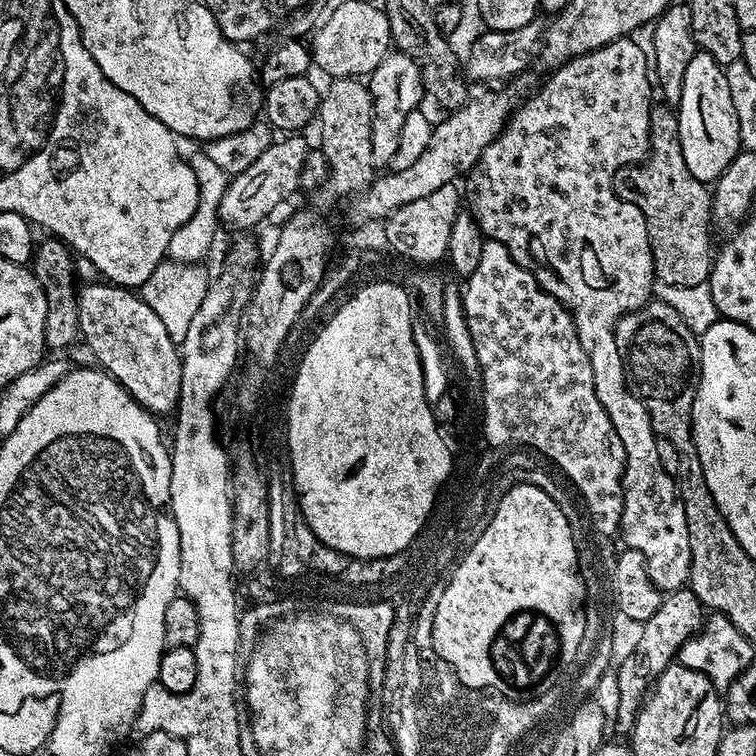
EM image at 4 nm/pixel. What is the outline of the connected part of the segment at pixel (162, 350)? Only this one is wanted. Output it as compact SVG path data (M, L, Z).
M93 282L87 283L81 287L79 291L79 320L80 320L80 333L83 343L86 342L89 350L92 352L93 356L98 360L97 365L109 376L115 377L116 381L120 383L126 391L135 398L136 402L140 404L148 412L155 416L162 416L162 414L171 415L177 406L177 402L181 398L181 386L182 386L182 364L181 364L181 351L179 350L177 341L168 334L168 331L162 323L161 319L154 310L142 300L142 297L138 295L135 291L127 288L121 288L110 282Z

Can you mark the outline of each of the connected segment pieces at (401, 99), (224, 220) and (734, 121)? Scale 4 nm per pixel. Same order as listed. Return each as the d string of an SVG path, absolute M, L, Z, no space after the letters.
M392 50L373 70L367 85L368 93L372 95L374 162L378 166L388 166L394 158L394 150L398 148L398 134L402 134L402 122L406 122L410 113L421 107L420 99L425 99L424 83L420 77L419 66L404 52Z
M288 134L277 139L252 166L229 179L217 212L219 223L225 229L252 228L262 223L283 200L297 195L302 164L306 162L306 154L310 151L310 144L304 138L300 134Z
M697 51L690 58L690 66L686 66L686 79L682 82L682 98L676 114L678 118L678 134L682 146L682 158L686 158L686 166L690 174L698 178L698 182L711 185L730 166L730 162L740 151L740 135L738 134L738 114L734 114L734 101L730 98L730 85L726 82L724 68L710 54Z

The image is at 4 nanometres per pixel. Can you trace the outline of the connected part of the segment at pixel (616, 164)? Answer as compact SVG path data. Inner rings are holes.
M632 38L615 40L598 50L576 56L555 69L549 75L552 77L537 90L536 96L530 97L521 108L519 105L513 111L512 115L508 117L507 126L500 132L500 137L494 142L490 142L490 146L486 146L486 150L480 155L478 162L466 173L466 181L468 180L466 208L467 211L471 212L472 217L476 220L476 225L487 239L502 242L502 246L506 246L506 250L510 250L510 258L514 258L514 262L518 262L518 266L522 266L527 272L534 274L534 278L540 283L542 290L549 292L563 308L572 313L572 321L576 327L578 338L582 342L582 350L586 350L586 358L590 358L590 366L594 374L594 390L598 394L598 402L602 402L606 414L610 414L610 422L614 426L618 438L622 438L622 450L626 454L624 473L622 474L624 497L622 498L619 539L624 539L622 541L623 547L638 550L642 554L642 558L646 558L646 570L650 574L650 582L654 582L654 586L660 589L661 593L667 594L677 592L679 588L685 587L690 574L690 530L686 530L686 510L680 492L676 488L676 478L668 473L666 466L662 466L662 458L658 458L658 437L656 431L652 428L650 414L646 410L646 406L642 406L642 402L638 402L638 398L634 398L632 391L628 388L626 374L624 373L624 358L616 345L616 324L618 321L626 314L637 312L639 308L649 303L654 296L652 251L650 250L650 238L646 234L646 218L642 218L642 210L638 210L636 204L631 204L629 200L619 200L616 192L612 189L612 179L617 170L626 168L629 164L641 163L647 157L649 150L648 135L650 134L650 110L654 103L654 97L652 97L652 92L654 96L654 84L650 79L649 57L646 55L645 49L643 52L634 41L635 39Z

